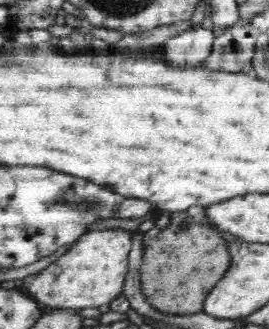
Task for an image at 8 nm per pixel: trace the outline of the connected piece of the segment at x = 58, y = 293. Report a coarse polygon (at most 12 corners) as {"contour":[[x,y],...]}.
{"contour":[[133,231],[85,232],[24,286],[39,305],[117,299]]}

